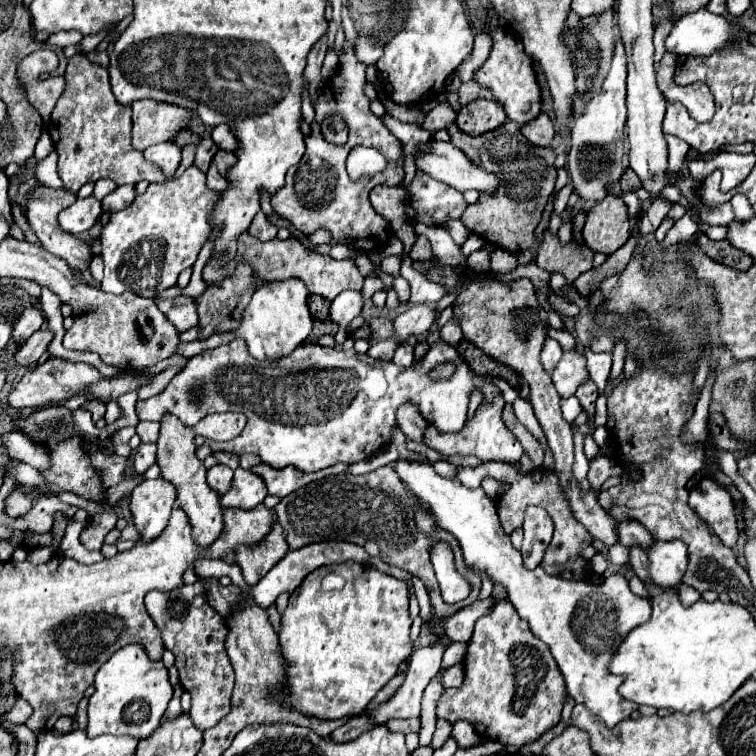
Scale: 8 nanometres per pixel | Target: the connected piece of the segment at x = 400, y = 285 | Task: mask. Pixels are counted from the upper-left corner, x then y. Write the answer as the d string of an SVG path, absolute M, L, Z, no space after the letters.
M396 278L394 280L394 290L396 290L400 302L408 302L408 298L410 298L410 286L408 286L408 282L404 278Z

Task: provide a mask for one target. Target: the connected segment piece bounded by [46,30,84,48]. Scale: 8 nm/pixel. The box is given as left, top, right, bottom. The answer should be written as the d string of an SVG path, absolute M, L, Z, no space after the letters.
M74 30L72 32L60 32L60 34L52 34L46 42L50 44L50 46L60 46L60 48L64 48L64 46L68 46L68 44L80 44L80 40L82 40L84 36L80 36L80 34L76 34Z

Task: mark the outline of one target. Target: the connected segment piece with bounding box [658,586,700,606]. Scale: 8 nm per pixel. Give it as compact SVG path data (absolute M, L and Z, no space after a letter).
M658 586L658 588L662 588L662 590L676 590L676 594L678 594L678 598L680 598L680 602L682 602L684 606L692 606L692 604L700 598L700 594L698 594L692 586L678 586L678 588L664 588L664 586Z

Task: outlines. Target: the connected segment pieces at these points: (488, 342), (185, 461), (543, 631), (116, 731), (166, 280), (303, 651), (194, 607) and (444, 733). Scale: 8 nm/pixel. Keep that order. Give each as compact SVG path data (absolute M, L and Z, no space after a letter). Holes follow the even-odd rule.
M418 236L412 252L412 260L428 262L428 270L424 276L432 282L438 282L446 288L448 294L458 290L458 296L454 300L454 320L458 322L462 334L466 340L474 342L484 354L492 356L498 362L504 362L506 366L514 368L528 384L530 384L530 402L534 408L534 414L546 434L548 448L554 456L554 472L558 474L560 488L570 504L570 510L574 518L586 526L586 530L604 542L604 546L612 546L618 538L614 532L614 522L608 518L604 508L598 504L596 494L584 492L578 484L578 480L572 476L572 464L574 464L574 446L572 446L572 426L562 418L560 412L560 396L550 380L550 376L544 372L540 364L540 352L544 346L544 340L548 338L548 312L540 306L536 298L534 284L528 278L516 278L510 282L496 280L490 270L486 272L474 272L470 266L464 266L462 270L456 270L444 262L440 262L426 240L426 236ZM480 276L486 276L486 280L480 280Z
M172 414L164 416L160 420L160 436L158 436L158 454L156 454L156 464L162 470L162 478L168 480L176 492L178 492L178 504L180 508L188 514L188 520L192 524L192 536L200 546L212 544L218 534L224 528L222 522L222 508L216 492L206 482L206 468L204 464L196 458L196 446L194 446L194 436L198 436L198 424L196 426L184 426L178 418L172 418Z
M398 460L394 470L420 500L430 504L436 524L458 540L466 566L478 576L488 576L494 586L504 586L508 600L514 604L520 618L528 622L532 634L536 634L556 658L568 694L606 726L616 726L624 718L630 718L630 714L638 710L638 704L618 694L618 686L624 678L614 676L608 670L608 662L612 654L616 654L620 640L650 618L650 602L632 594L628 590L628 580L622 574L612 574L602 584L592 584L550 576L542 568L532 572L526 570L522 566L520 550L512 546L510 536L504 534L500 526L497 505L482 488L470 490L458 480L442 478L430 464Z
M140 644L120 648L106 664L100 666L94 678L94 694L88 700L88 736L136 736L148 738L162 720L172 698L172 684L162 660L152 662Z
M190 166L178 180L150 184L132 206L110 214L110 222L100 234L104 258L104 280L100 288L112 294L130 290L144 298L158 298L160 292L172 288L180 272L196 262L210 234L206 214L216 198L218 192L206 188L204 172Z
M344 562L340 566L322 566L308 574L304 582L292 594L288 608L282 616L282 628L278 632L282 656L286 658L288 672L288 692L292 696L286 700L304 714L314 714L318 718L344 718L362 714L368 702L378 694L378 690L398 672L400 662L412 654L410 642L410 616L408 616L408 588L402 580L388 576L368 564ZM336 570L344 576L346 584L342 590L324 592L322 578L326 572Z
M198 580L192 586L184 584L172 592L152 590L146 596L146 610L162 634L164 648L176 656L180 684L192 696L190 718L200 730L212 728L230 712L230 698L234 688L234 670L224 648L228 626L208 604L204 590L204 582Z
M442 718L436 720L436 732L434 732L434 738L432 738L432 748L434 748L434 750L440 748L440 746L448 740L450 728L452 728L452 726L450 726L446 720L442 720Z

